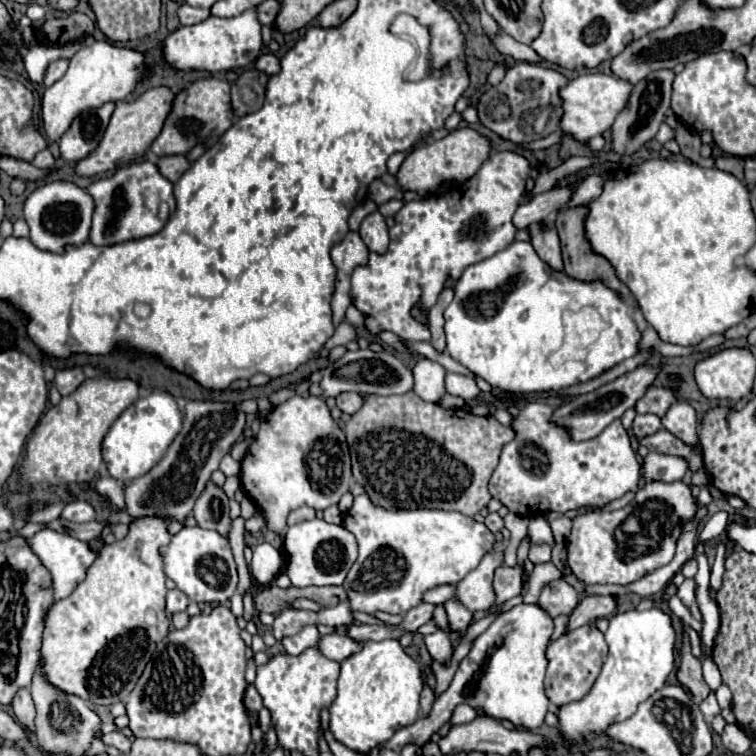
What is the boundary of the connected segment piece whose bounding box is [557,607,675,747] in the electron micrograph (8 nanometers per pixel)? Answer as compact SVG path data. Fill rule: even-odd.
M633 609L613 615L609 619L609 629L605 631L605 641L609 643L609 655L591 691L579 701L561 705L557 711L559 735L567 747L583 743L587 737L599 737L611 723L629 719L637 711L639 703L649 699L665 685L669 673L675 667L675 629L669 615L661 609Z

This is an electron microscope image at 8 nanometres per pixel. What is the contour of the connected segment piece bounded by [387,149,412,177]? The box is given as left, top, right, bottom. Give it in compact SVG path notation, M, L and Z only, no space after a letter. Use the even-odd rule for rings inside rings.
M412 149L409 151L401 151L401 153L393 153L389 159L387 159L387 171L395 177L397 175L397 171L399 171L399 167L401 167L401 163L403 163L403 159L411 153Z

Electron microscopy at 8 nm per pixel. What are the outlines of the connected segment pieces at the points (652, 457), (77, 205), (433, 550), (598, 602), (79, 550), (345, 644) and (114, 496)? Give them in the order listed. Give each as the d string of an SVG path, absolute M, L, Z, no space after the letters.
M651 451L643 459L641 471L647 481L673 483L673 481L681 481L683 475L687 473L687 461L677 455L665 455L665 453Z
M51 181L37 187L25 201L23 217L31 229L31 241L45 251L61 251L65 245L81 245L89 239L91 219L95 211L93 197L69 181Z
M369 495L355 497L353 507L343 519L343 527L353 531L359 543L359 557L353 563L351 571L347 573L347 579L343 583L347 597L351 601L351 607L355 611L375 613L407 613L411 607L421 603L421 595L427 589L433 589L443 583L459 583L471 569L475 569L481 561L481 557L493 547L495 537L493 533L483 525L473 521L467 515L461 515L457 511L441 511L441 509L397 509L389 511L383 507L373 505Z
M585 595L579 603L579 607L575 607L575 611L569 617L569 627L567 631L581 627L585 623L591 623L595 619L607 617L609 613L613 613L617 607L617 597L615 595Z
M41 529L37 531L33 537L27 539L31 551L39 557L41 565L49 571L51 581L53 581L53 597L57 599L65 599L73 593L73 589L85 579L87 569L93 565L93 561L97 559L97 551L89 547L89 543L79 541L67 533L61 531L53 531L53 529Z
M333 633L333 635L323 635L321 643L319 643L319 651L333 661L343 663L345 659L349 659L351 655L359 653L363 647L363 643L357 643L355 639L349 639L345 635Z
M101 477L97 483L95 483L95 489L101 493L101 495L107 495L109 501L117 507L117 509L125 509L125 493L121 489L121 485L113 479L113 477Z

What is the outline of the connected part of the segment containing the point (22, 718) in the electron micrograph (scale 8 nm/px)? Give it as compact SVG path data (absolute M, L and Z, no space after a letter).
M21 689L13 699L13 711L17 721L25 727L29 735L35 733L35 703L27 689Z

